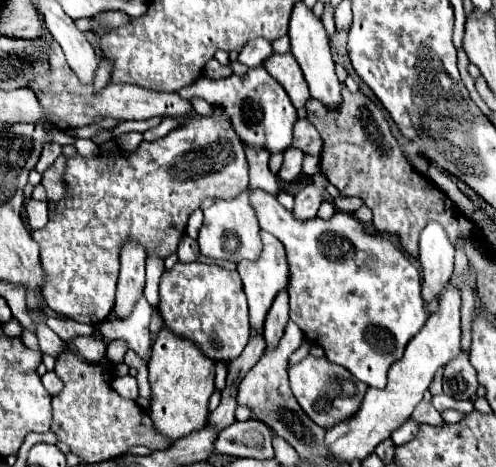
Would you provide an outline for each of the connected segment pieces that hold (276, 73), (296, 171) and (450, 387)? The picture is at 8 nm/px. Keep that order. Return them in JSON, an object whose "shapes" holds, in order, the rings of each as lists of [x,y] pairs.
{"shapes":[[[[292,53],[272,55],[266,59],[264,67],[286,89],[296,109],[306,105],[306,101],[310,99],[310,93],[306,91],[306,81],[302,79],[302,71],[298,71],[298,61],[294,59]]],[[[286,149],[284,151],[284,165],[282,165],[278,177],[286,183],[296,181],[302,171],[302,157],[304,157],[304,153],[300,153],[298,149]]],[[[460,351],[444,367],[444,395],[454,399],[472,399],[478,389],[476,371],[468,361],[468,355]]]]}

